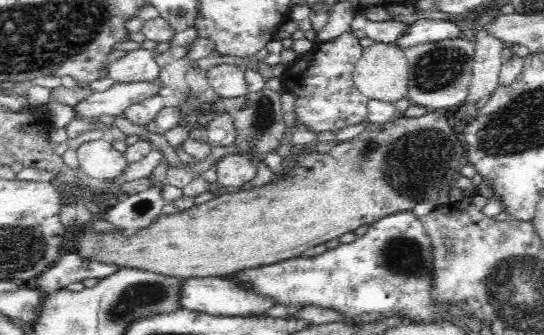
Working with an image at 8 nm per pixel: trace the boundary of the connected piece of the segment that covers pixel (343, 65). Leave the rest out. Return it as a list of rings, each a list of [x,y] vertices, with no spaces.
[[[347,31],[332,43],[314,44],[309,52],[298,55],[288,64],[285,71],[281,74],[282,88],[285,92],[294,96],[295,120],[300,127],[312,132],[312,134],[322,134],[322,132],[338,134],[344,128],[358,126],[358,124],[366,122],[369,98],[364,96],[353,85],[354,65],[362,56],[362,50],[363,48],[358,43],[358,40]]]

